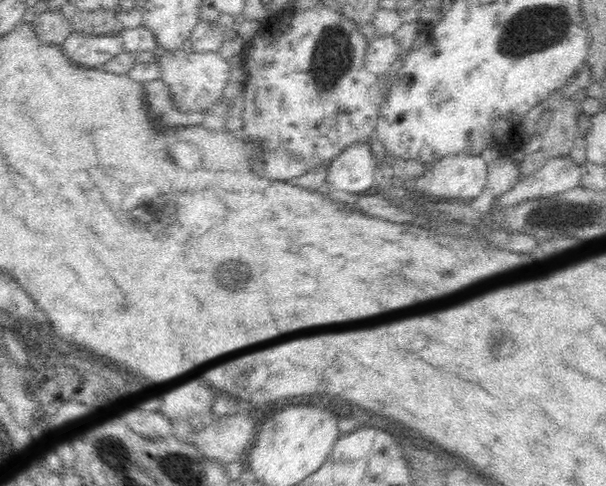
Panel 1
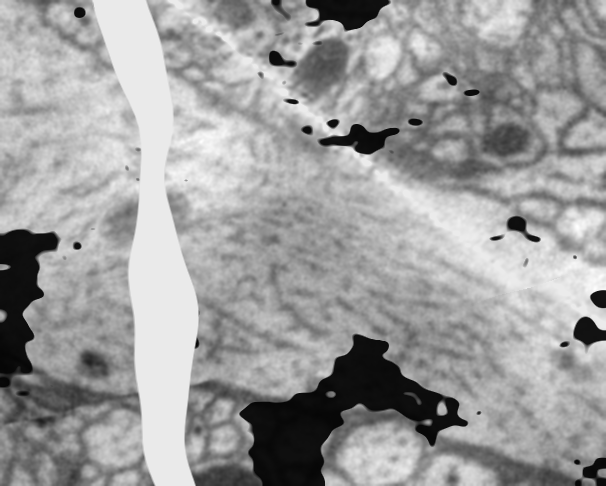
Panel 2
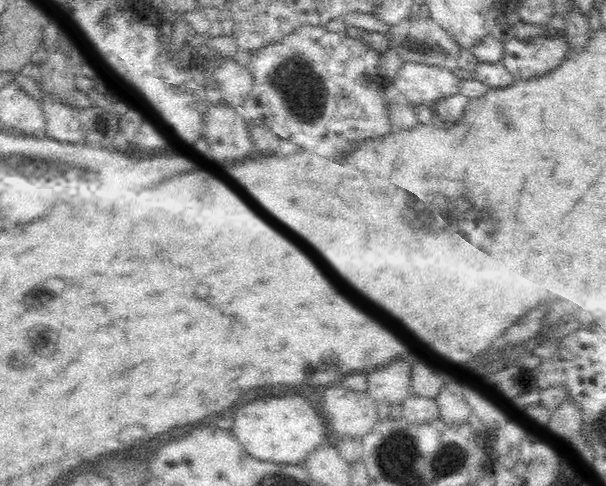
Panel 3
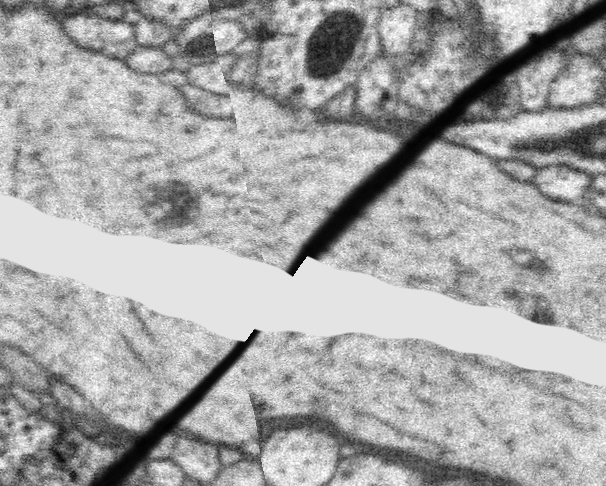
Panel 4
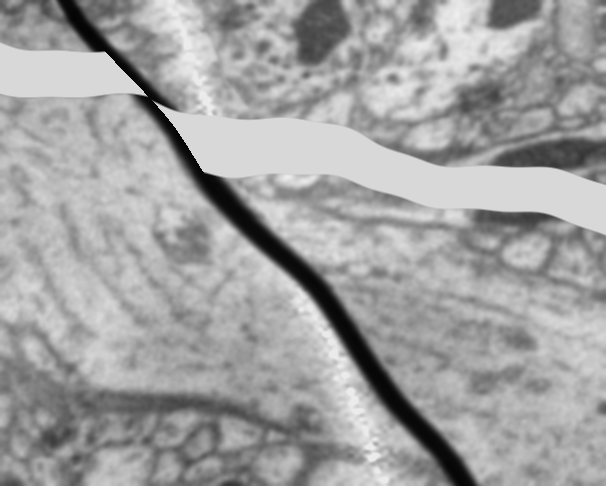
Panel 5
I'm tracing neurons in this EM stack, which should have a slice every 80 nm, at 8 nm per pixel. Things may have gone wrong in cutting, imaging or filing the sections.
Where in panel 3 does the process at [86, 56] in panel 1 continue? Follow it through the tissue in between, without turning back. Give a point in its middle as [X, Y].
[525, 60]

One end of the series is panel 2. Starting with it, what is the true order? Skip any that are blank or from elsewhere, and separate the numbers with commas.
2, 4, 3, 5, 1

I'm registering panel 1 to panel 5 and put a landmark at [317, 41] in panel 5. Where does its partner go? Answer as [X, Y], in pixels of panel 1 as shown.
[327, 85]

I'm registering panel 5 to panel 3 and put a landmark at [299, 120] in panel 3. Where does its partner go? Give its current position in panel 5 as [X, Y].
[315, 71]

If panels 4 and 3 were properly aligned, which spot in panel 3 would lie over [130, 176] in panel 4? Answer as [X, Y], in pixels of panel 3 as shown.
[510, 198]

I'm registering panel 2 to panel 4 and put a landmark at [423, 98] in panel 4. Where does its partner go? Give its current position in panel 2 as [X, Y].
[390, 113]

